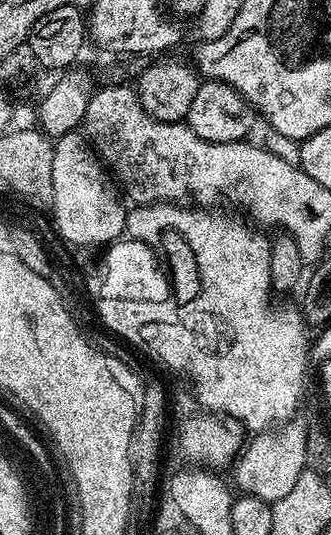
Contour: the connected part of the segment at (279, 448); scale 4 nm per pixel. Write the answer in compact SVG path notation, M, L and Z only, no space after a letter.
M291 420L277 428L271 428L259 433L252 442L247 441L244 449L233 463L233 485L239 486L242 494L252 496L271 504L280 501L300 480L302 471L307 469L306 464L306 431L298 420Z

